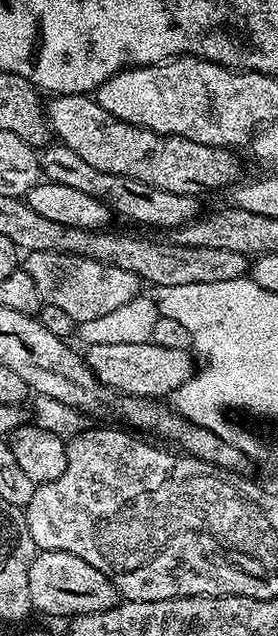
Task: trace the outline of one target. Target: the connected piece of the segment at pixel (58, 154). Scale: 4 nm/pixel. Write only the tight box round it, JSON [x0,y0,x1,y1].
[42,144,201,231]

